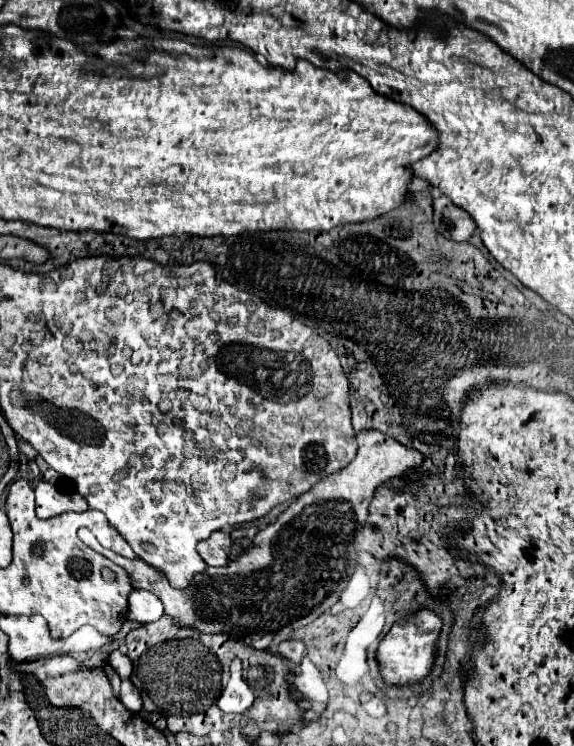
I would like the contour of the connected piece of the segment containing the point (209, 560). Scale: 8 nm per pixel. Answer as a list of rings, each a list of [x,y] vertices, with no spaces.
[[[225,531],[211,533],[205,541],[197,543],[197,553],[211,567],[221,567],[229,563],[231,555],[231,537]]]

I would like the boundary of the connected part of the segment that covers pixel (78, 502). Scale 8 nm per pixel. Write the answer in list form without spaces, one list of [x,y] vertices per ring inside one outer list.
[[[41,481],[35,487],[37,497],[37,517],[49,519],[63,511],[87,511],[89,505],[79,493],[61,493],[55,485]]]

